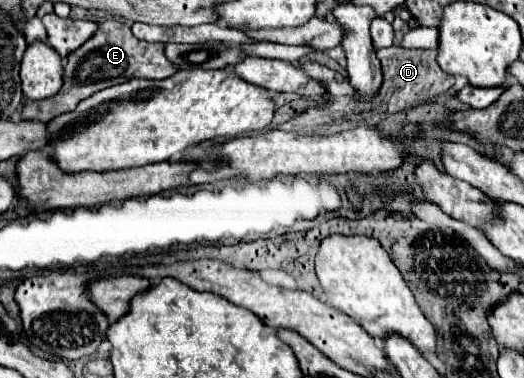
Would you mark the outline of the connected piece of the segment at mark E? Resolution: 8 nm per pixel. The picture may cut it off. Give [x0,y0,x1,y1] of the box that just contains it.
[22,18,178,122]

